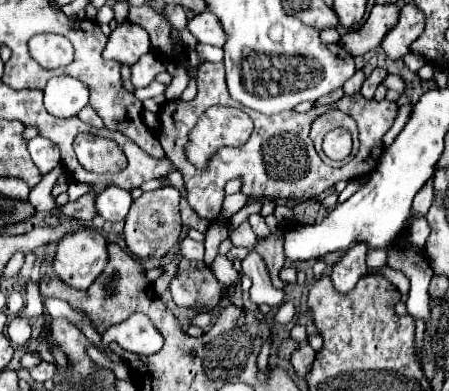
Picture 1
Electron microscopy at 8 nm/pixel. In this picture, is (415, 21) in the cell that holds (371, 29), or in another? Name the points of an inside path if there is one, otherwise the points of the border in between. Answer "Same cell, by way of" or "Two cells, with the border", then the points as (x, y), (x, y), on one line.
Two cells, with the border (379, 49), (383, 37), (385, 37), (385, 35), (397, 24), (402, 9), (402, 4)

